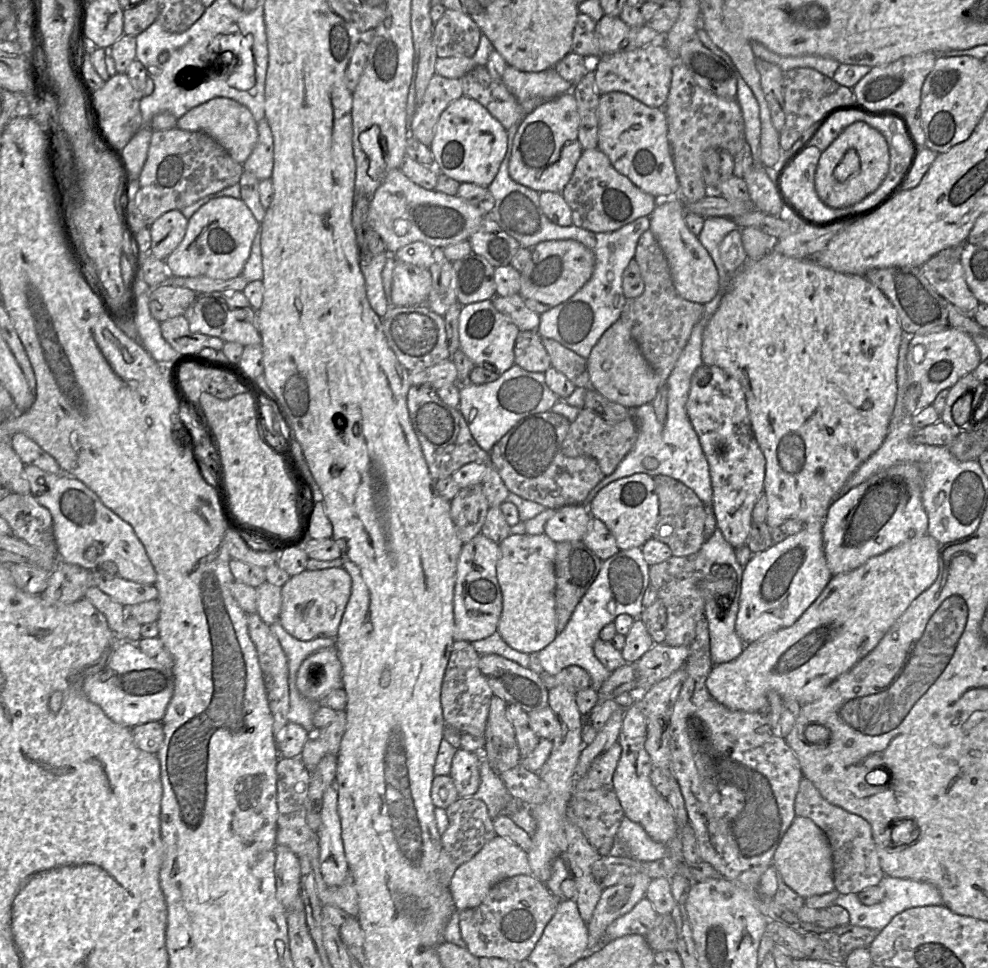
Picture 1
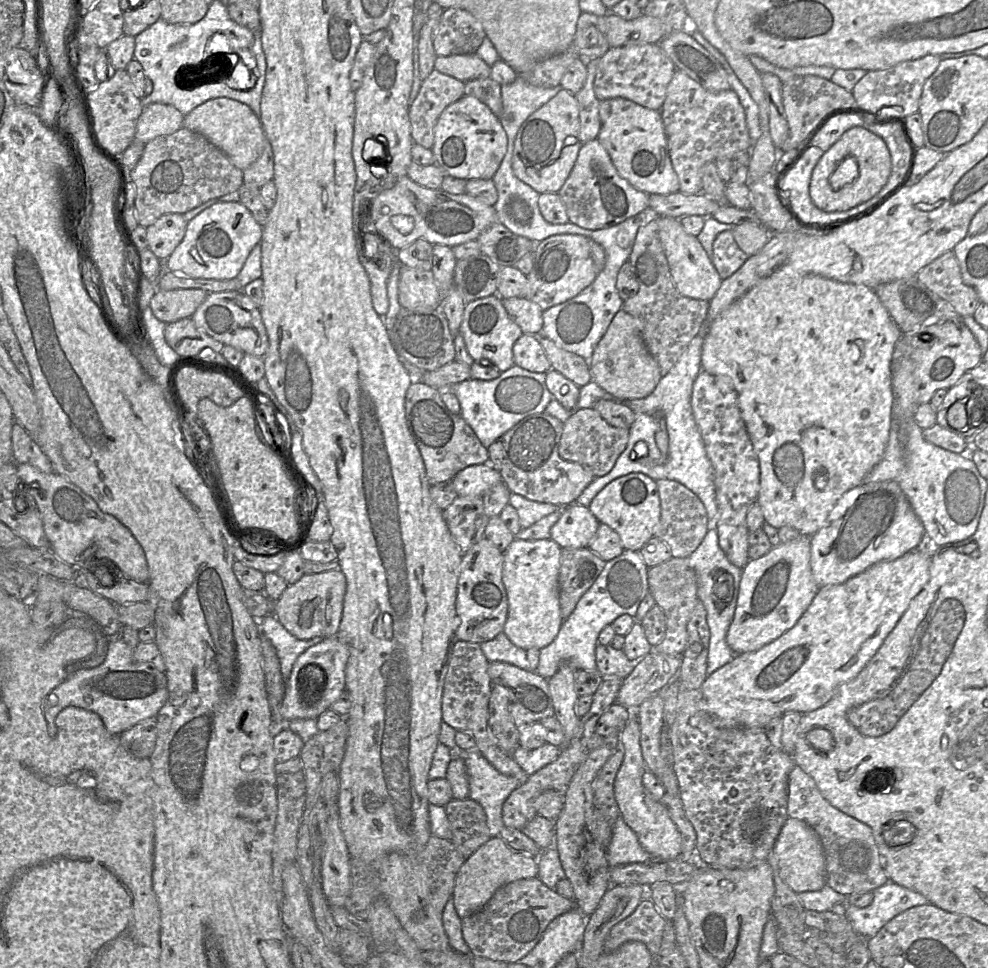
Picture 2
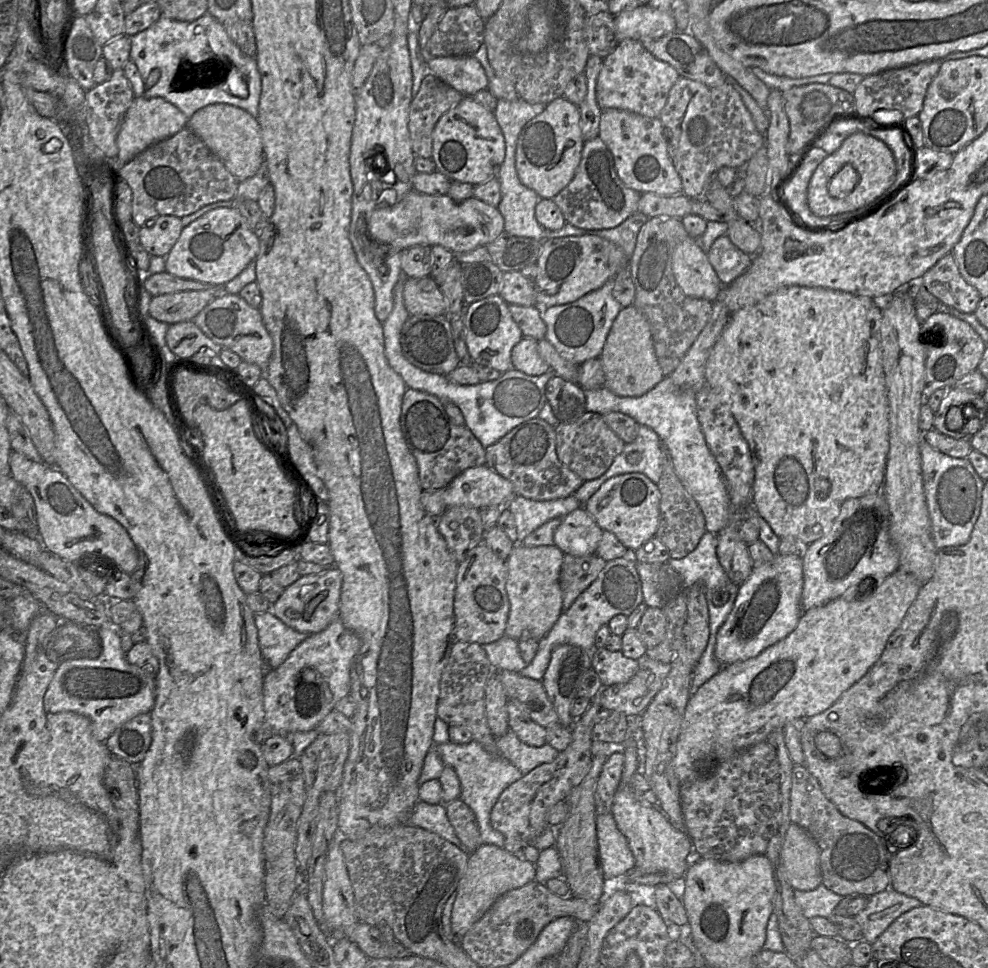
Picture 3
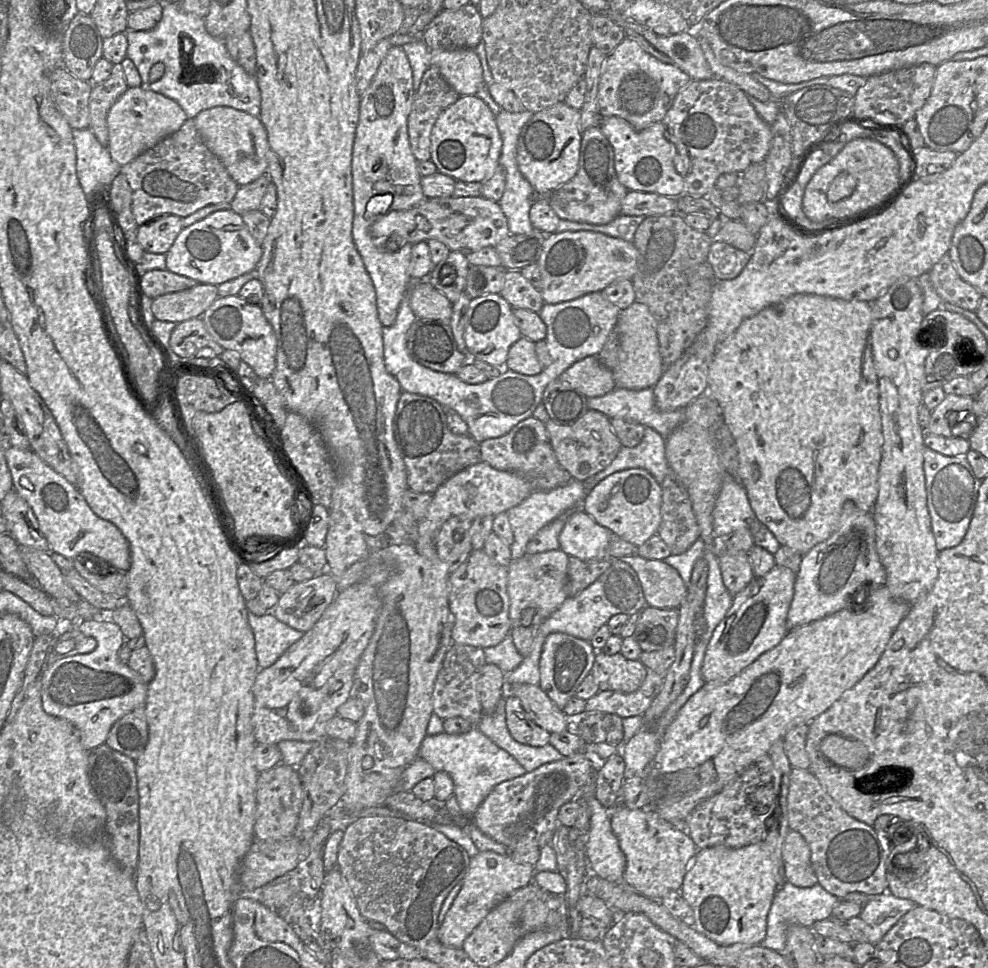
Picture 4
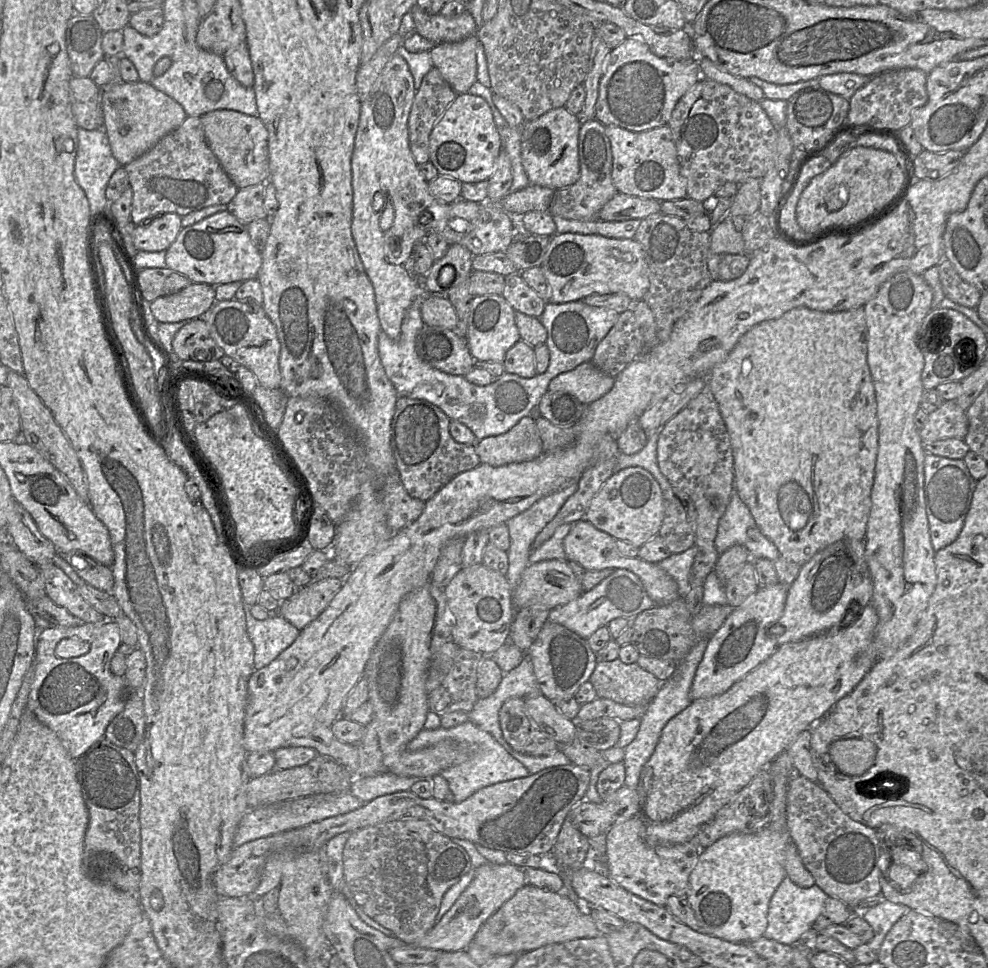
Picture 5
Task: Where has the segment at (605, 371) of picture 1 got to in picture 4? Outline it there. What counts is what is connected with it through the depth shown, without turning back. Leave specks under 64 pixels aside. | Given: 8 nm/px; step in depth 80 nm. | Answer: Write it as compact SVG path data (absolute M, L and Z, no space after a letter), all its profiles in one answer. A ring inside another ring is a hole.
M638 301L621 310L616 332L619 336L622 360L612 372L616 388L640 391L653 388L665 370L659 352L657 323L649 308Z

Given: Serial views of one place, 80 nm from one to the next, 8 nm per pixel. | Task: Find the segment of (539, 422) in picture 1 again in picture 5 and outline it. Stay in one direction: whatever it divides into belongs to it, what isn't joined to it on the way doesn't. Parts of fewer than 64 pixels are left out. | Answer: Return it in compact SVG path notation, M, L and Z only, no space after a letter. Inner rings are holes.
M522 418L508 432L476 442L480 463L493 467L528 462L544 453L535 419Z

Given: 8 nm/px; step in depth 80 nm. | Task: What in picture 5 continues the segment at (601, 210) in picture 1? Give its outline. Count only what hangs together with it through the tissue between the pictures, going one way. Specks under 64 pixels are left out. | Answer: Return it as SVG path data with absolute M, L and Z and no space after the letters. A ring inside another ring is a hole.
M595 118L581 122L578 151L580 177L574 184L555 190L549 212L571 220L598 220L603 206L619 193L612 181L612 151L605 125Z

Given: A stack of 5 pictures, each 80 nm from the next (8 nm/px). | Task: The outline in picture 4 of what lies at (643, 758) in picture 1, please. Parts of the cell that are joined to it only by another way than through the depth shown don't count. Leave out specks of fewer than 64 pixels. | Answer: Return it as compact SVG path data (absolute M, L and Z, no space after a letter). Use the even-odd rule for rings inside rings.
M617 804L610 810L610 825L625 855L622 882L652 899L661 900L670 891L679 891L698 848L683 826L662 819L653 809L629 809Z

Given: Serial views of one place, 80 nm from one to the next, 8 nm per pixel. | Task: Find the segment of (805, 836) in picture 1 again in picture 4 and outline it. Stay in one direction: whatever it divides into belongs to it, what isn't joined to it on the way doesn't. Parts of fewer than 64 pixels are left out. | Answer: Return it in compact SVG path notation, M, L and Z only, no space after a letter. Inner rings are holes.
M788 831L782 856L788 882L798 887L812 887L818 882L811 863L810 847L799 832Z

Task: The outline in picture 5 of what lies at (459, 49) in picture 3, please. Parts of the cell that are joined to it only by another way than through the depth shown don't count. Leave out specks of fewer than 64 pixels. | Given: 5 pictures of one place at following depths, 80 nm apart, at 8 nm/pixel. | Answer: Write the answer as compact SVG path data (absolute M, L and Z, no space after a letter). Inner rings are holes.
M414 6L410 12L414 19L415 32L435 44L458 42L469 36L476 35L478 30L473 16L467 10L455 17L425 12L417 6Z

